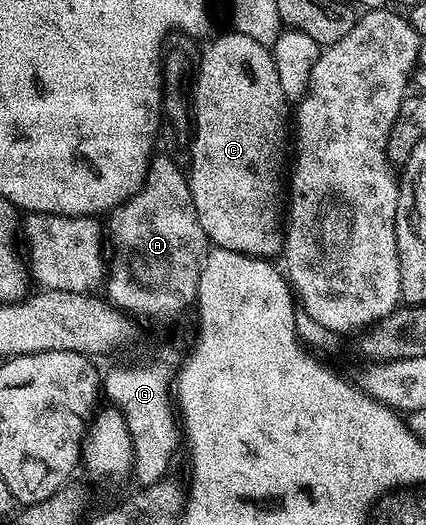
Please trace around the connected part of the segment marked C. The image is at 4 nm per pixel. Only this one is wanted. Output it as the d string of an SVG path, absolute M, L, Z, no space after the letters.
M237 32L222 34L202 54L198 62L198 79L194 82L194 94L192 90L192 139L194 143L190 146L190 170L188 166L188 177L190 179L190 191L196 208L196 216L200 220L200 228L204 228L207 239L217 249L231 250L247 254L253 258L273 259L273 254L281 255L284 250L284 207L288 202L288 182L282 179L282 165L287 165L288 138L286 142L286 117L291 117L292 110L288 105L288 99L284 96L284 88L280 88L280 76L276 76L276 64L273 53L267 47L256 44L252 36L244 36Z

